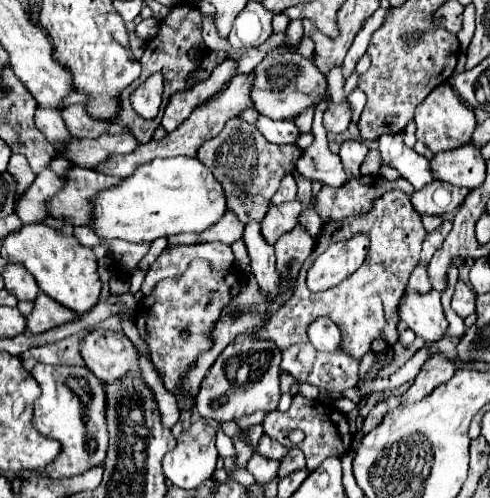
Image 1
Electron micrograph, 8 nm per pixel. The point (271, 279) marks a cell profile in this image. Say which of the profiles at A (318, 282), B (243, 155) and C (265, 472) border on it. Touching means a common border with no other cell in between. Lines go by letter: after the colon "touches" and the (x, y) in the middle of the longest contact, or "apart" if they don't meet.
A: apart
B: touches (252, 220)
C: apart

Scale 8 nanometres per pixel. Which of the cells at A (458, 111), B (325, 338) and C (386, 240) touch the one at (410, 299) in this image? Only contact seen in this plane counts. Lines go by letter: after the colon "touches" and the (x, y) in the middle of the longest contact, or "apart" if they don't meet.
A: apart
B: apart
C: touches (399, 303)

